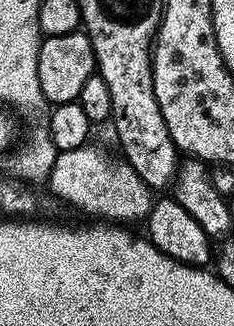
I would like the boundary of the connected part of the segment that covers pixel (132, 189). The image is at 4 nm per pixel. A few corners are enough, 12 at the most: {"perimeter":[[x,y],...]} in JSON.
{"perimeter":[[57,153],[56,197],[108,223],[140,221],[153,190],[123,156]]}

